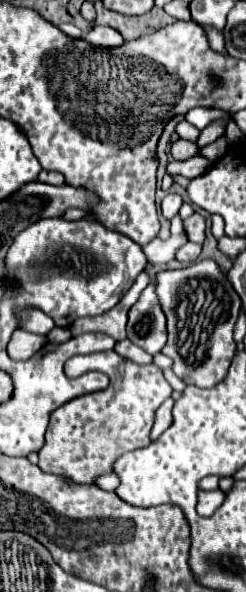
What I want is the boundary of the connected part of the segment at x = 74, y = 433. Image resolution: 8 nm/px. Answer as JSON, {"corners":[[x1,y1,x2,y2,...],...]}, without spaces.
{"corners":[[114,351,74,356,64,366,69,378,73,378,73,372,91,370,101,371,110,377,108,389,76,397,58,407,50,417,46,443,38,453,38,467,42,471,64,475,78,483,92,483,98,475,112,473,112,463,124,451,150,445,148,433,154,425,154,413,172,395,172,387,158,367,152,363,136,365]]}

